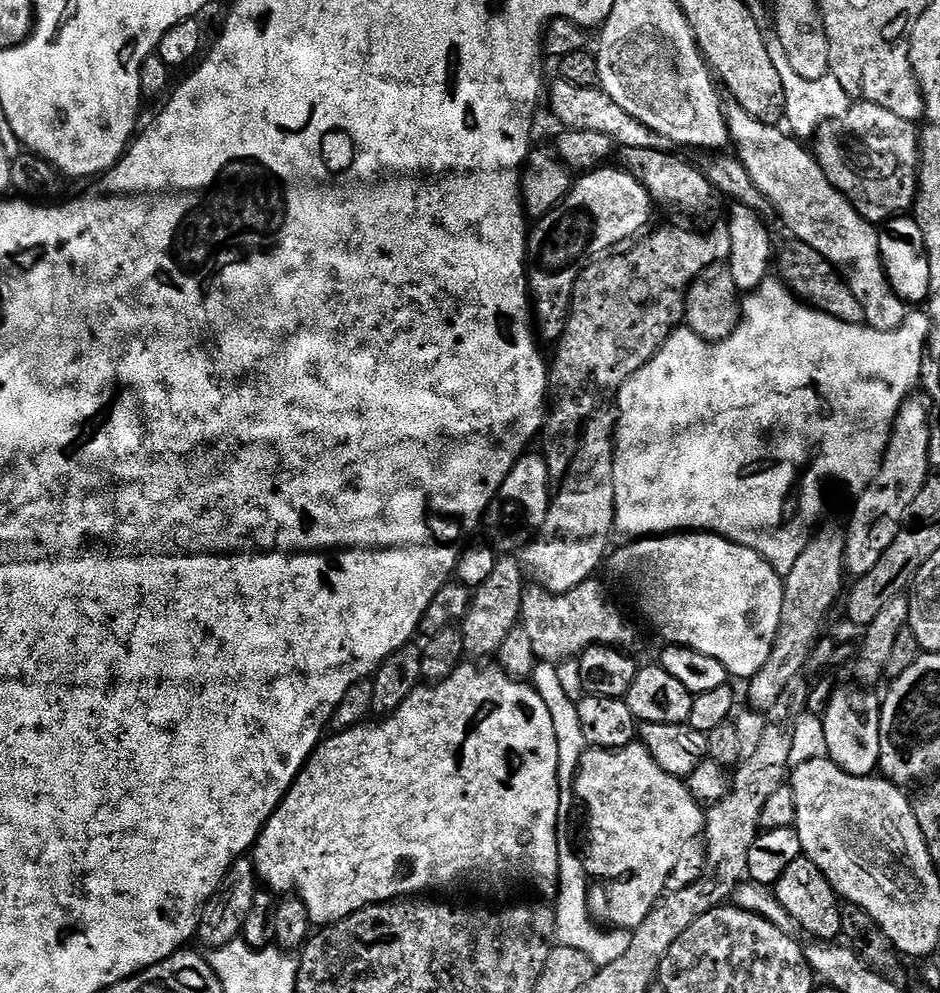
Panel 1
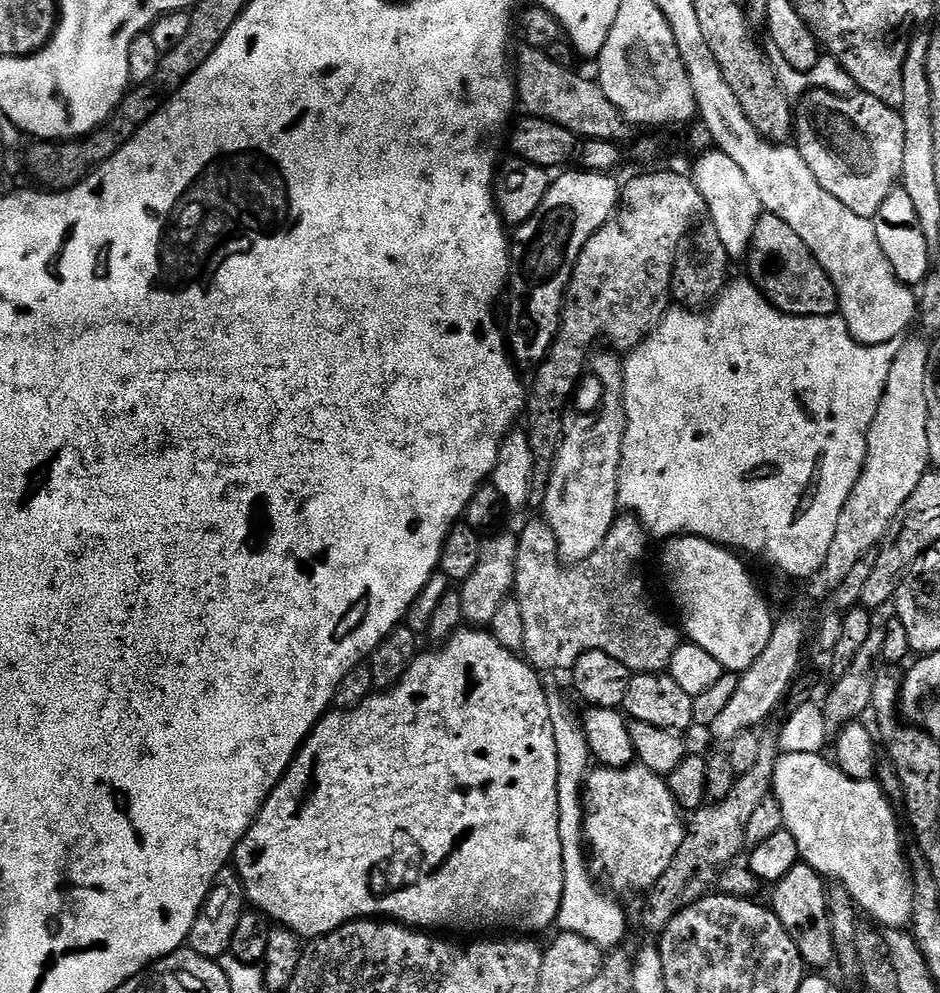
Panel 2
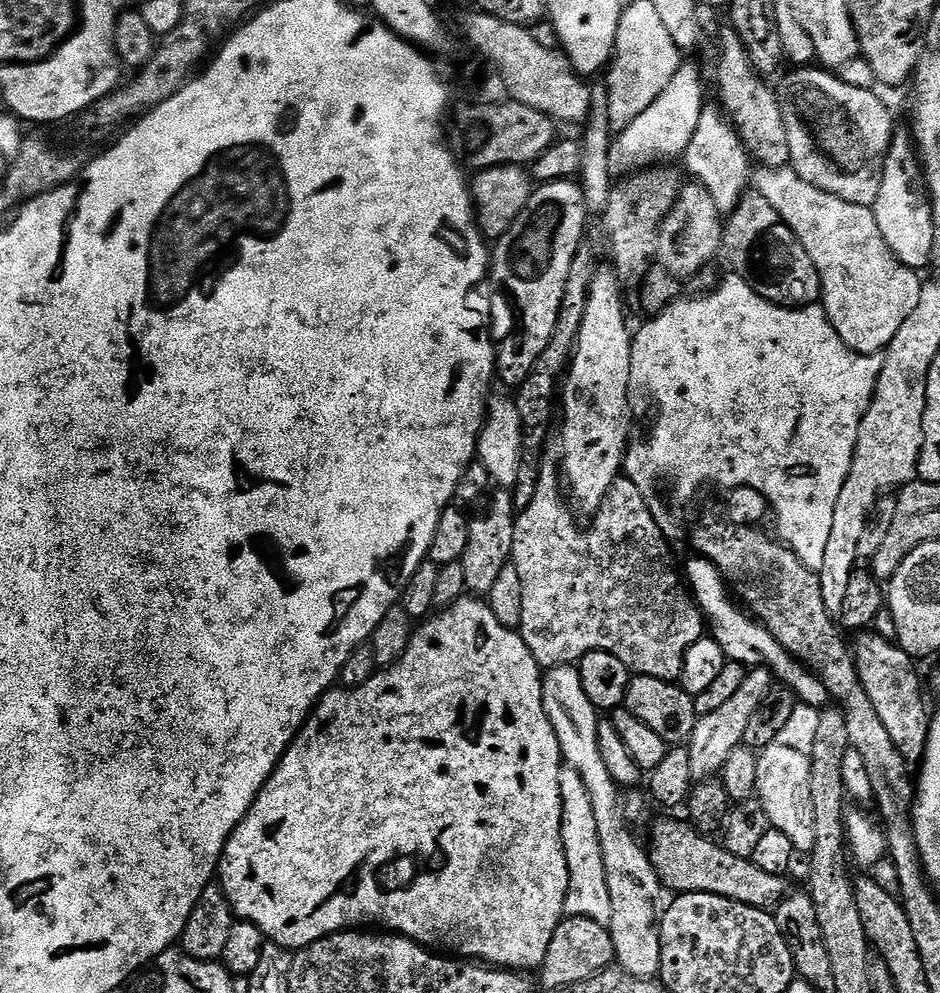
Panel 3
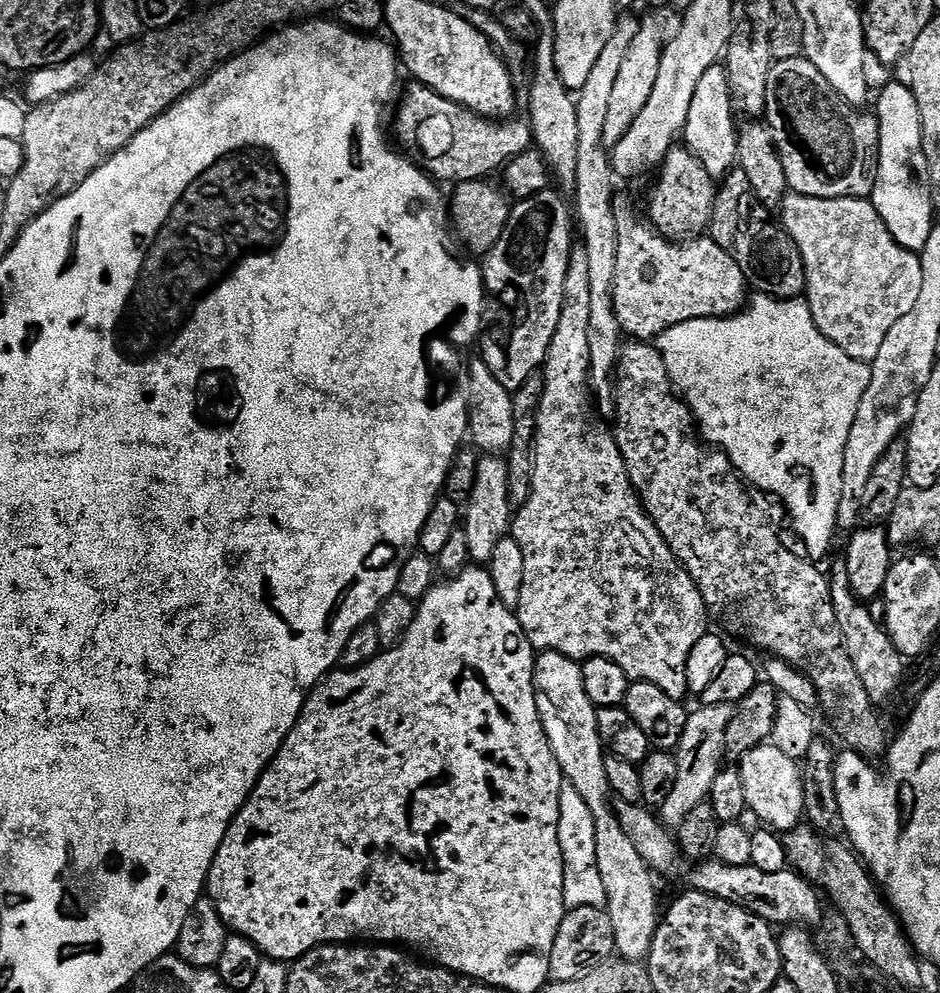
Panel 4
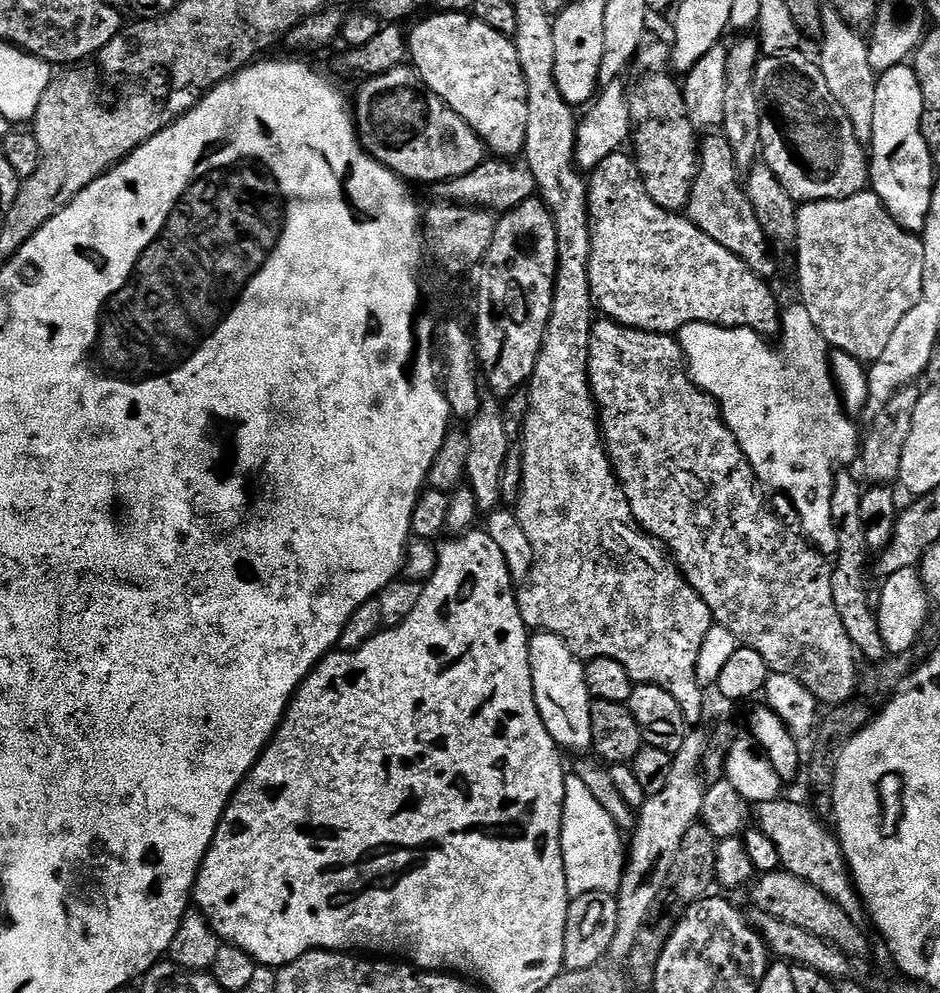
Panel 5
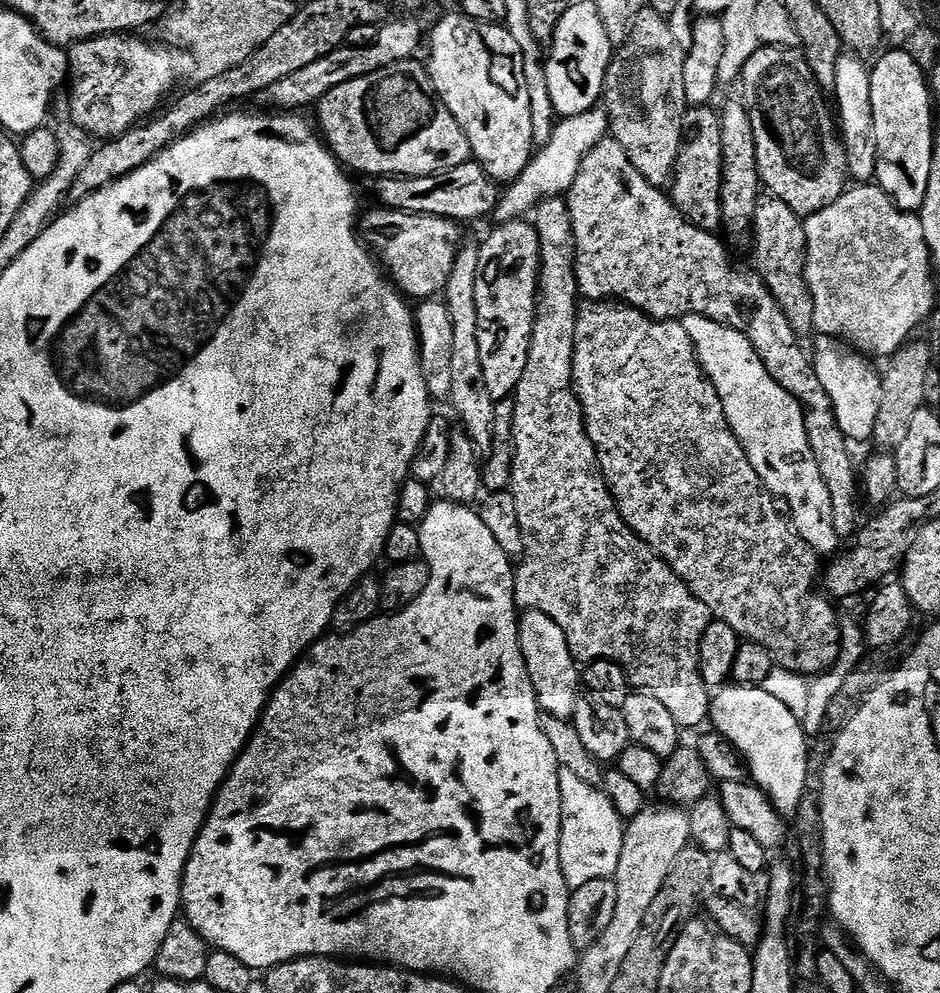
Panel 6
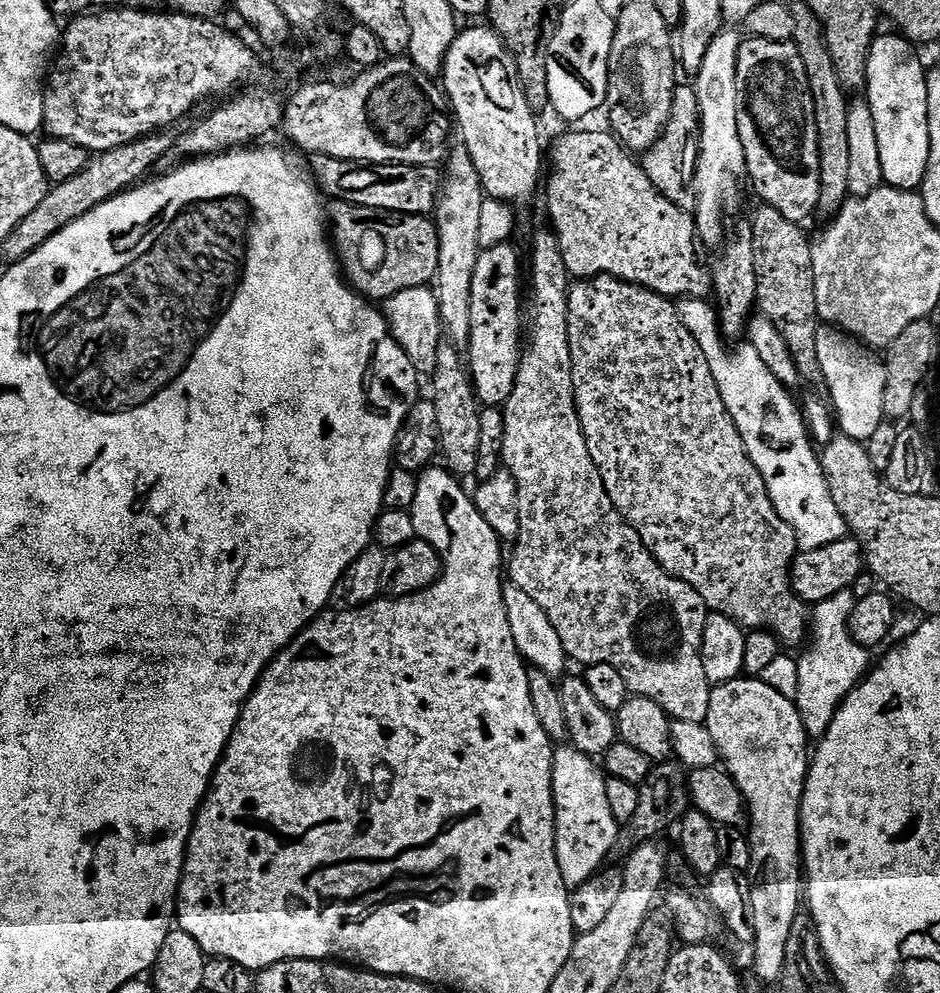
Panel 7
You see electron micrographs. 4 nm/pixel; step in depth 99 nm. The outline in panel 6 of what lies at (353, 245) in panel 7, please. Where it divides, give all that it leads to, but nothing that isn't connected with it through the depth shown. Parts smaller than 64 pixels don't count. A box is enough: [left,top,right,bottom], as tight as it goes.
[358,206,462,301]

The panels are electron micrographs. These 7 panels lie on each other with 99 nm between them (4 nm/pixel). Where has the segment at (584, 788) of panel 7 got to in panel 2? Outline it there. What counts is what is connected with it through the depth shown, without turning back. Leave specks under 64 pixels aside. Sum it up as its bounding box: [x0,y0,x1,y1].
[548,694,628,950]

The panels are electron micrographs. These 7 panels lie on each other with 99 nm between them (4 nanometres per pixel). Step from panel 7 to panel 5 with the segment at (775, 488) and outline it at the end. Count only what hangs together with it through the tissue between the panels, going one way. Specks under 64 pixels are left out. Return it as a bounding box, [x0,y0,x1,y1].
[678,302,862,554]

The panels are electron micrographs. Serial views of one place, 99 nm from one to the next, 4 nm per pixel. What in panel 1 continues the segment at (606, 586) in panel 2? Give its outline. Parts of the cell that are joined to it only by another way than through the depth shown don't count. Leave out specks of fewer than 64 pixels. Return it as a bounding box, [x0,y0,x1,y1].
[520,578,636,665]

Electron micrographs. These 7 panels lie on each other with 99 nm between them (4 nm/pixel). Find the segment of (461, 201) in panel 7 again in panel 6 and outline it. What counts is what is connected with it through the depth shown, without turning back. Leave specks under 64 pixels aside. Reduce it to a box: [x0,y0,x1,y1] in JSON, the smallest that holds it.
[442,247,496,454]

